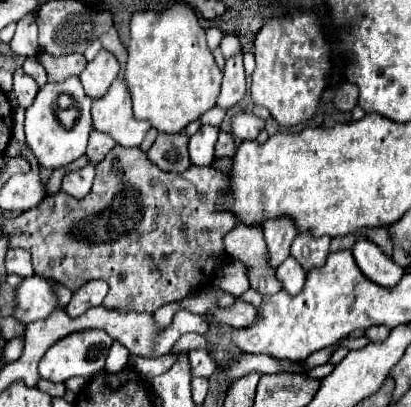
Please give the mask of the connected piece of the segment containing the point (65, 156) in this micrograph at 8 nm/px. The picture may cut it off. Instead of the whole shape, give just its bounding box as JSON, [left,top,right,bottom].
[25,77,93,169]

